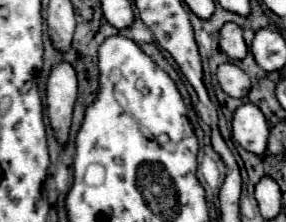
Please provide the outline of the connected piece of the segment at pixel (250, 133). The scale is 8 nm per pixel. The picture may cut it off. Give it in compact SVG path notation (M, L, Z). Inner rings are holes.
M241 104L233 114L233 138L247 152L263 154L267 148L267 120L255 104Z

